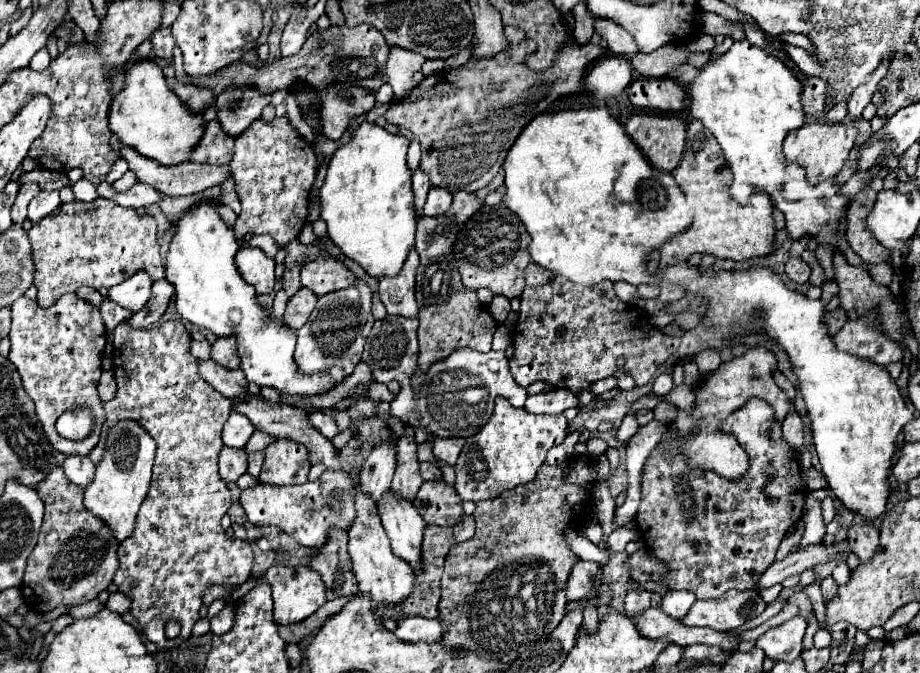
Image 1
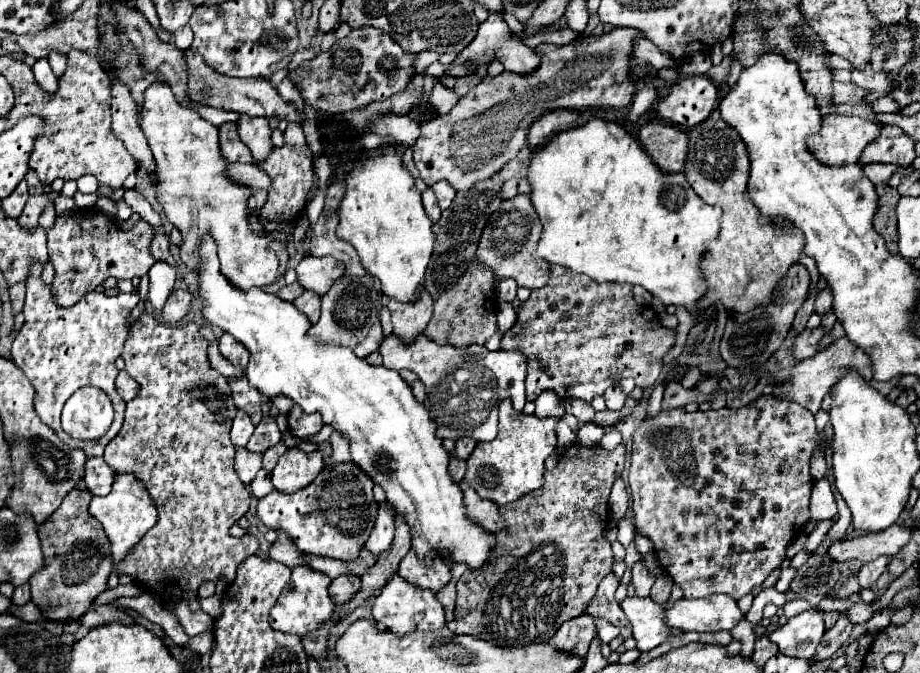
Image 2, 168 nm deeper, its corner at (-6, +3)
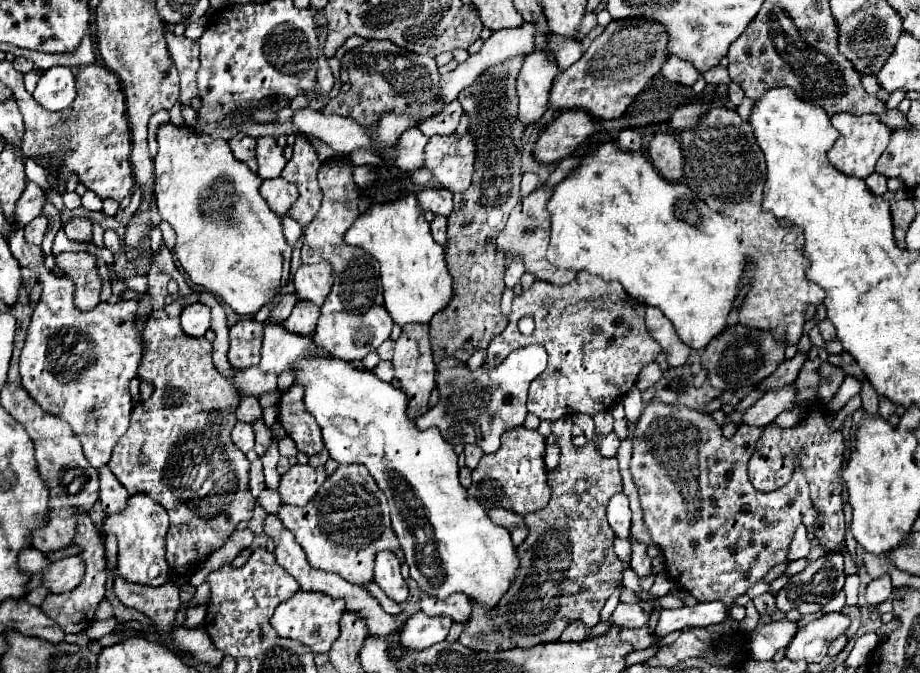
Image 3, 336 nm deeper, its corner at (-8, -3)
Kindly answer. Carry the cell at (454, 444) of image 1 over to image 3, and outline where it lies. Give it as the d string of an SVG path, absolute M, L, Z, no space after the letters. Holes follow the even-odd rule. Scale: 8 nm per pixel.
M467 444L465 446L465 466L467 468L473 470L479 464L481 456L483 456L483 450L479 446L475 446L475 444Z

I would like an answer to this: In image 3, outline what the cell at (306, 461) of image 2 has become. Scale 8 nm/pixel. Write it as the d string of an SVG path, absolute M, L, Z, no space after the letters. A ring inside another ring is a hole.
M295 464L279 484L279 494L283 504L293 504L293 506L305 506L319 486L325 482L327 472L323 466L313 468L309 464Z

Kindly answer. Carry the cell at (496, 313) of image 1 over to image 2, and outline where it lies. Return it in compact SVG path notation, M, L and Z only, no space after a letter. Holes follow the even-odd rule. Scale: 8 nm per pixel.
M501 280L499 288L497 288L497 296L501 302L513 302L517 296L517 284L513 280Z

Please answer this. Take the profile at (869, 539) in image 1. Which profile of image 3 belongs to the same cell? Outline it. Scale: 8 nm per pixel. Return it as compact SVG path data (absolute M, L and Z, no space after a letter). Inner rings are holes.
M885 574L877 580L873 580L867 590L865 590L865 600L871 604L871 606L877 606L885 600L891 598L891 592L893 592L893 586L891 586L891 578Z

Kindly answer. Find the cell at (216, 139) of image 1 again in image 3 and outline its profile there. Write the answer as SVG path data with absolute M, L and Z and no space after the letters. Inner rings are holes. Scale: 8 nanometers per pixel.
M239 134L229 140L229 146L233 150L233 156L241 162L245 162L253 172L257 172L257 154L255 154L255 138Z

